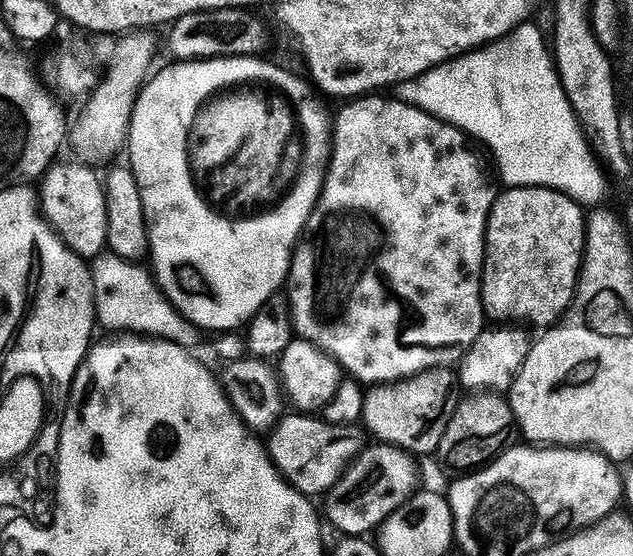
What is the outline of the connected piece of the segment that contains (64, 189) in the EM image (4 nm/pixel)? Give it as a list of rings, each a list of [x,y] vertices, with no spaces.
[[[58,162],[41,181],[40,211],[47,224],[57,232],[63,242],[78,256],[97,258],[107,251],[108,210],[106,189],[100,176],[89,164]]]

